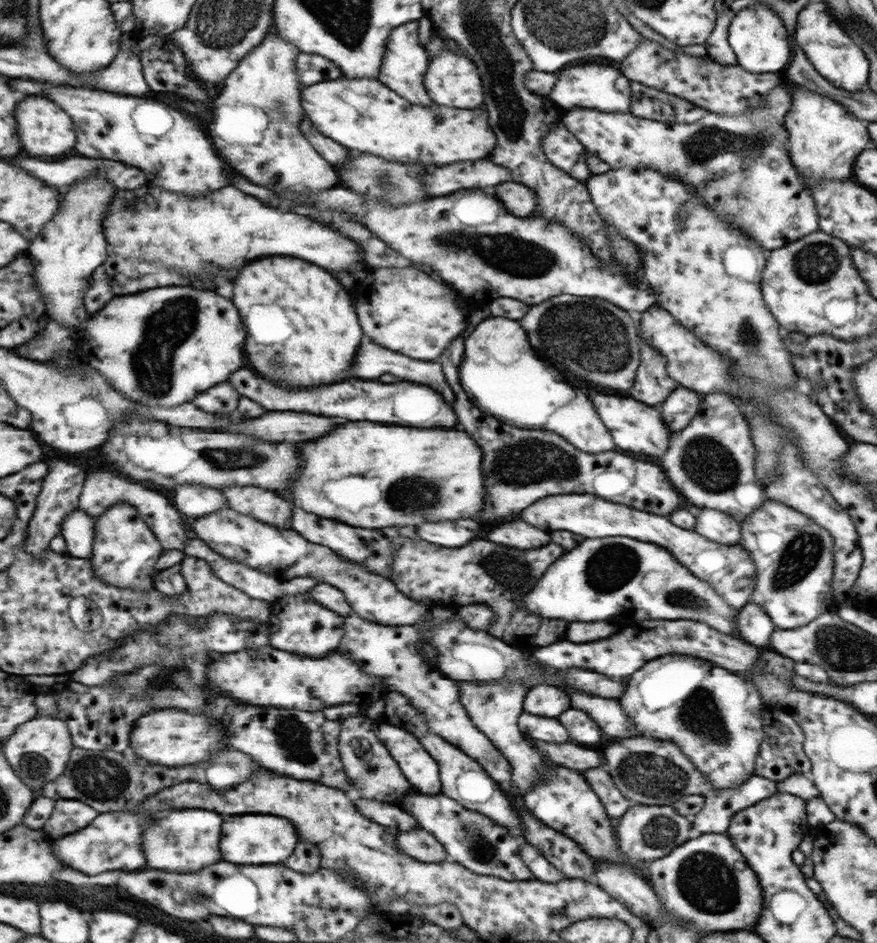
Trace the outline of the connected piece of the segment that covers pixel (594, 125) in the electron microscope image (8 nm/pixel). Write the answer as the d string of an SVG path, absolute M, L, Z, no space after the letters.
M781 86L764 94L764 105L758 109L747 109L735 116L708 112L693 124L644 119L630 111L599 112L573 107L566 110L562 125L584 145L586 152L607 162L611 170L625 166L657 168L683 180L692 192L697 192L696 196L715 205L728 224L740 228L769 252L819 228L815 201L788 157L784 116L792 106L792 95Z

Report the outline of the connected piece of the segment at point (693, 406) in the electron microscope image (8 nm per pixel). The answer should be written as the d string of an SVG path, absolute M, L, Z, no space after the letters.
M676 387L659 406L659 408L661 408L660 415L662 416L662 421L666 424L666 427L669 430L672 430L674 434L679 432L682 428L685 428L685 426L689 424L691 417L694 414L697 414L701 399L702 396L695 392L691 392L691 390Z

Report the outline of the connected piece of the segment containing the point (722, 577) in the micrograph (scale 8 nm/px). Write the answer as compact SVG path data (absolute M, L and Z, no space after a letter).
M569 494L569 496L547 496L537 500L533 508L525 508L525 512L519 512L521 520L529 520L535 528L541 530L567 530L573 534L579 534L583 538L605 538L610 536L625 536L637 540L649 541L651 544L661 545L669 553L687 566L697 577L707 581L717 593L719 593L733 609L740 610L751 598L753 588L749 592L735 590L737 580L743 576L751 576L756 572L755 561L748 555L747 549L741 544L717 544L700 533L689 529L677 528L669 522L668 516L657 516L651 513L645 514L640 510L633 510L619 503L605 502L595 496L585 494Z

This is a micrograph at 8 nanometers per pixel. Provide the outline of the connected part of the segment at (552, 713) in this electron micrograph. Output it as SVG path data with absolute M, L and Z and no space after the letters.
M537 685L525 694L523 712L533 712L533 716L555 718L569 708L567 696L553 686Z

